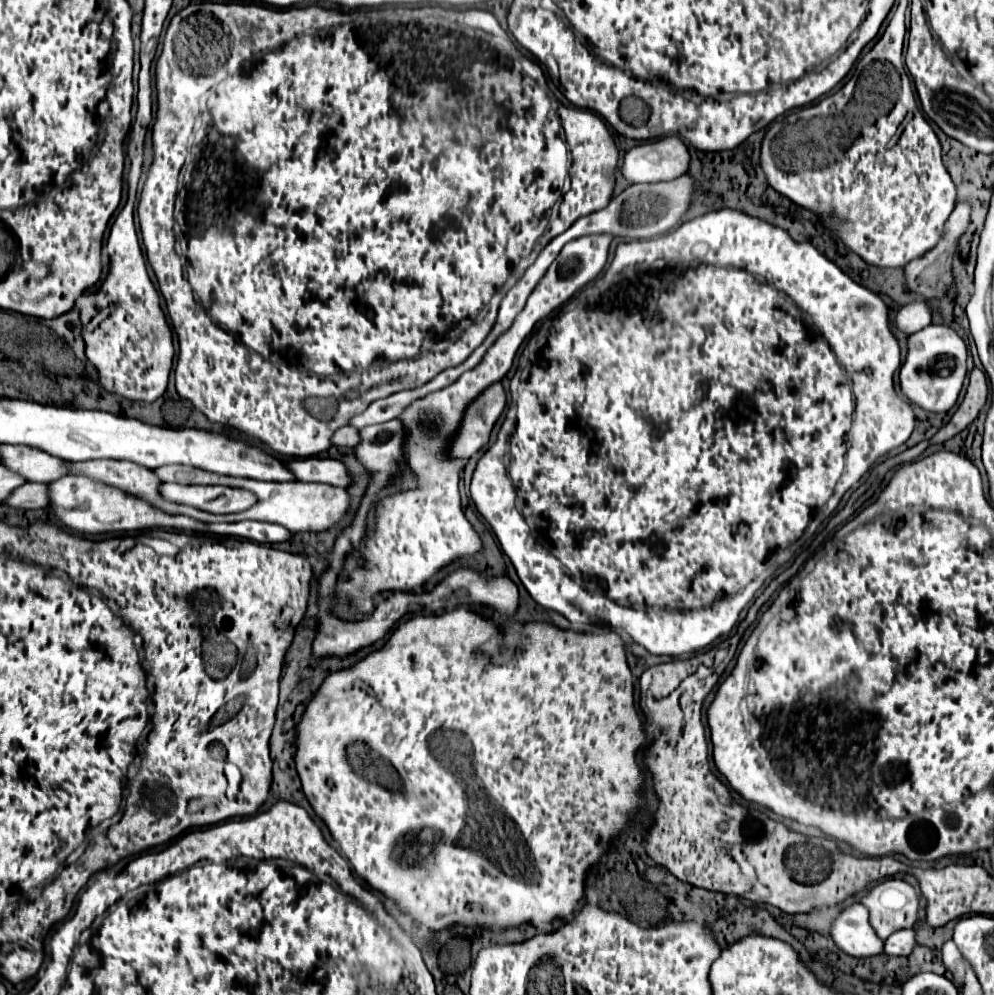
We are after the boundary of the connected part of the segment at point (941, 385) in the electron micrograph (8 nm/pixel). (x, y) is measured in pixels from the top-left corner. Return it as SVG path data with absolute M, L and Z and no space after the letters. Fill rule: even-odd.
M928 325L922 331L910 335L908 355L900 367L900 389L916 405L926 411L942 413L956 405L958 393L966 377L968 349L964 339L948 325Z

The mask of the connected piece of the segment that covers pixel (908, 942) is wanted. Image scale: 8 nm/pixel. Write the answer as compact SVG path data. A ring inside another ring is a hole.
M902 929L902 931L892 933L886 939L884 953L886 955L910 955L914 947L916 947L916 933L914 933L914 929Z

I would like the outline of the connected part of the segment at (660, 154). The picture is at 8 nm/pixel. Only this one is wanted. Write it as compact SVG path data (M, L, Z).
M670 135L630 149L624 157L622 173L632 183L658 183L686 173L688 163L688 147L680 137Z

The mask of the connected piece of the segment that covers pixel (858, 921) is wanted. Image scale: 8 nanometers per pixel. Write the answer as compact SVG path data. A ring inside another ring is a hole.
M862 903L846 907L832 923L830 937L834 943L852 957L872 957L882 953L882 939L868 921L868 911Z

